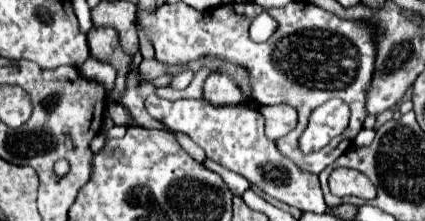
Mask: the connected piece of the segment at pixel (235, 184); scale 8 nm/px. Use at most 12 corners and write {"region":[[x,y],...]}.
{"region":[[205,159],[203,165],[209,171],[221,175],[233,195],[243,195],[249,189],[249,181],[239,173],[215,165]]}

